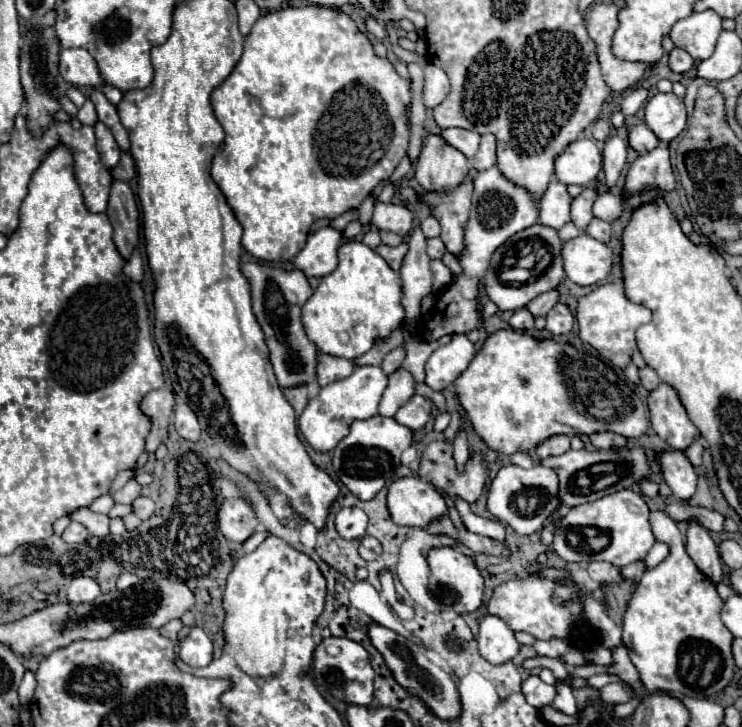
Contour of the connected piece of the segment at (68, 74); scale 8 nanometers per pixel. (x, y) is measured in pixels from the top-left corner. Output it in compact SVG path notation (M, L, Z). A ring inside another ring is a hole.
M62 49L60 75L74 87L100 87L104 83L94 57L86 49Z

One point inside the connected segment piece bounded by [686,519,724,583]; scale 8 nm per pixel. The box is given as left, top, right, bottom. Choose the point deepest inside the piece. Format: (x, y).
(700, 547)

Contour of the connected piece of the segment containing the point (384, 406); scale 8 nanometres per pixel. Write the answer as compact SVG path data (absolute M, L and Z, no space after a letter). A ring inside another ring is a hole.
M396 369L388 375L388 387L380 401L380 415L394 417L394 413L414 395L414 377L406 369Z

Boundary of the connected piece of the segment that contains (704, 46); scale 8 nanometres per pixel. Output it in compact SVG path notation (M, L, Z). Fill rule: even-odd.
M714 11L692 13L686 19L676 21L670 31L670 39L676 47L690 53L692 59L702 61L714 53L714 45L722 31L722 19Z

